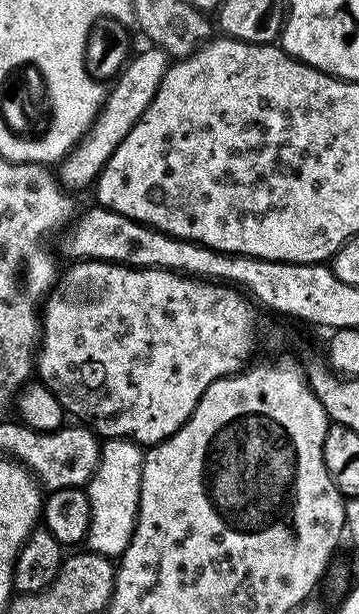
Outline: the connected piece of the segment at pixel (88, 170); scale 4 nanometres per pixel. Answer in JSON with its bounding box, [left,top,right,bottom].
[57,44,172,192]

